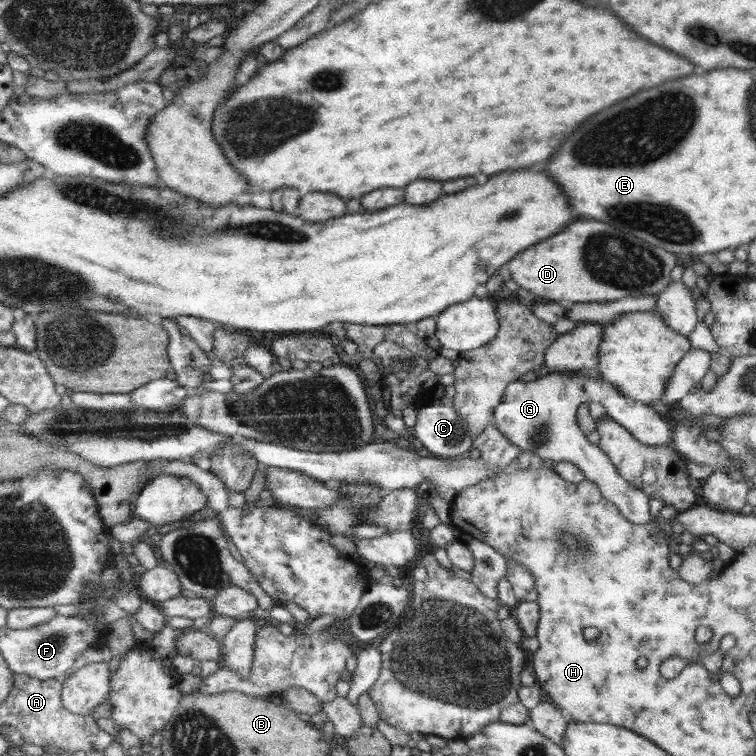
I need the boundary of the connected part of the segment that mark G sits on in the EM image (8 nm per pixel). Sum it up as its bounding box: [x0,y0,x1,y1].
[495,373,673,525]

